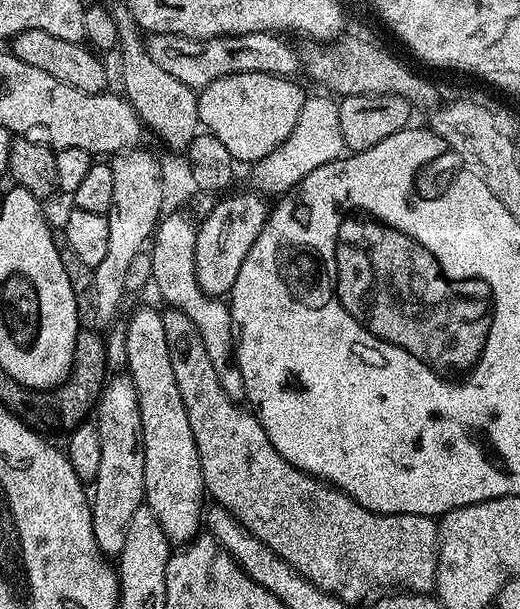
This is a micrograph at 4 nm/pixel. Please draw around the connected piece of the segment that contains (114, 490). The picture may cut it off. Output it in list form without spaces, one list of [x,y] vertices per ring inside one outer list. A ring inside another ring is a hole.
[[[126,375],[113,376],[104,388],[96,410],[96,428],[98,437],[102,437],[102,462],[98,465],[98,477],[90,495],[92,504],[92,528],[94,541],[101,555],[105,557],[119,556],[122,545],[126,545],[126,525],[130,525],[130,517],[145,502],[144,498],[144,442],[142,441],[141,414],[138,408],[137,390]]]

